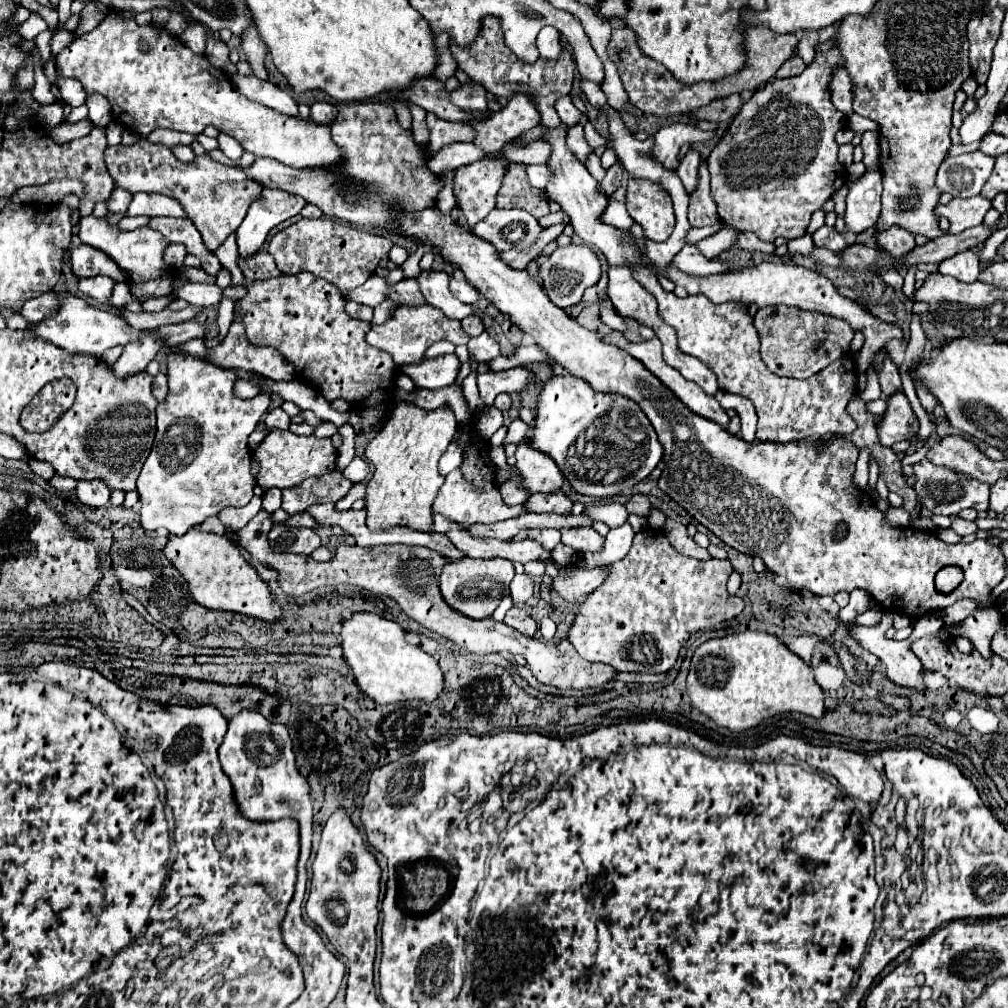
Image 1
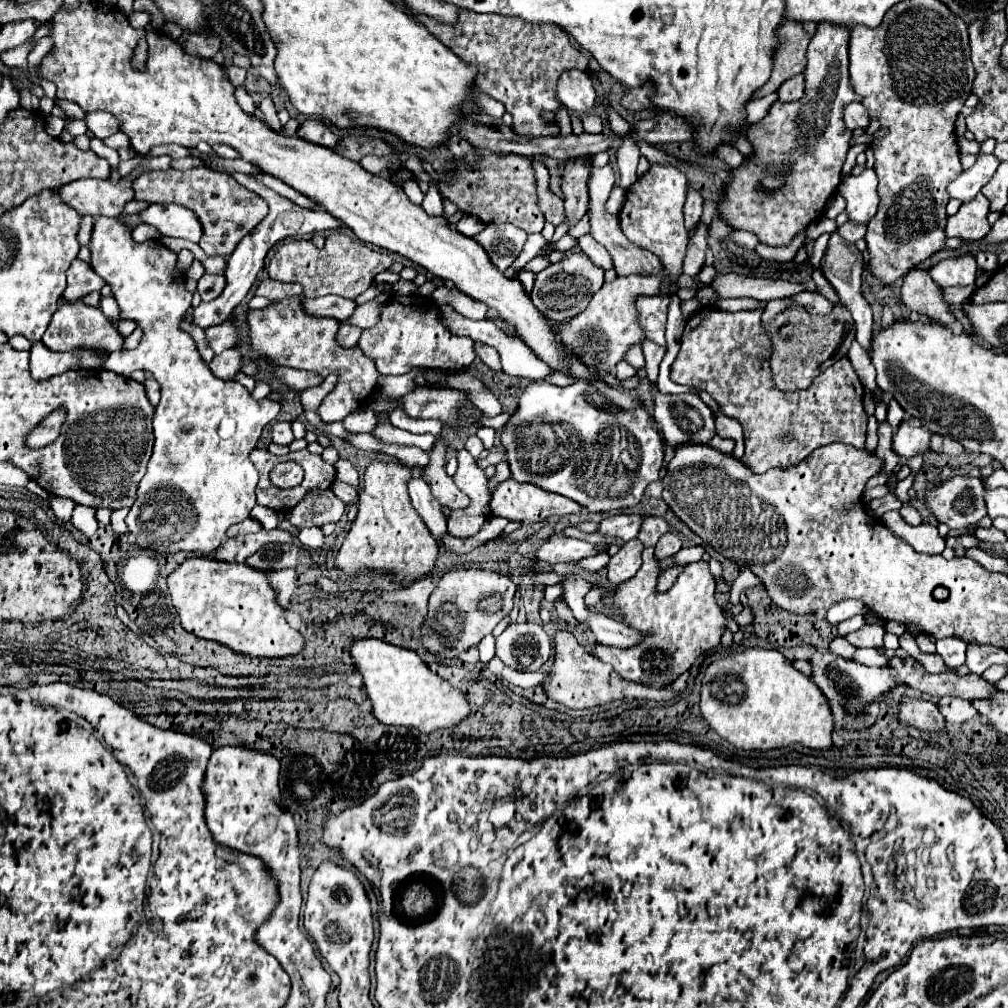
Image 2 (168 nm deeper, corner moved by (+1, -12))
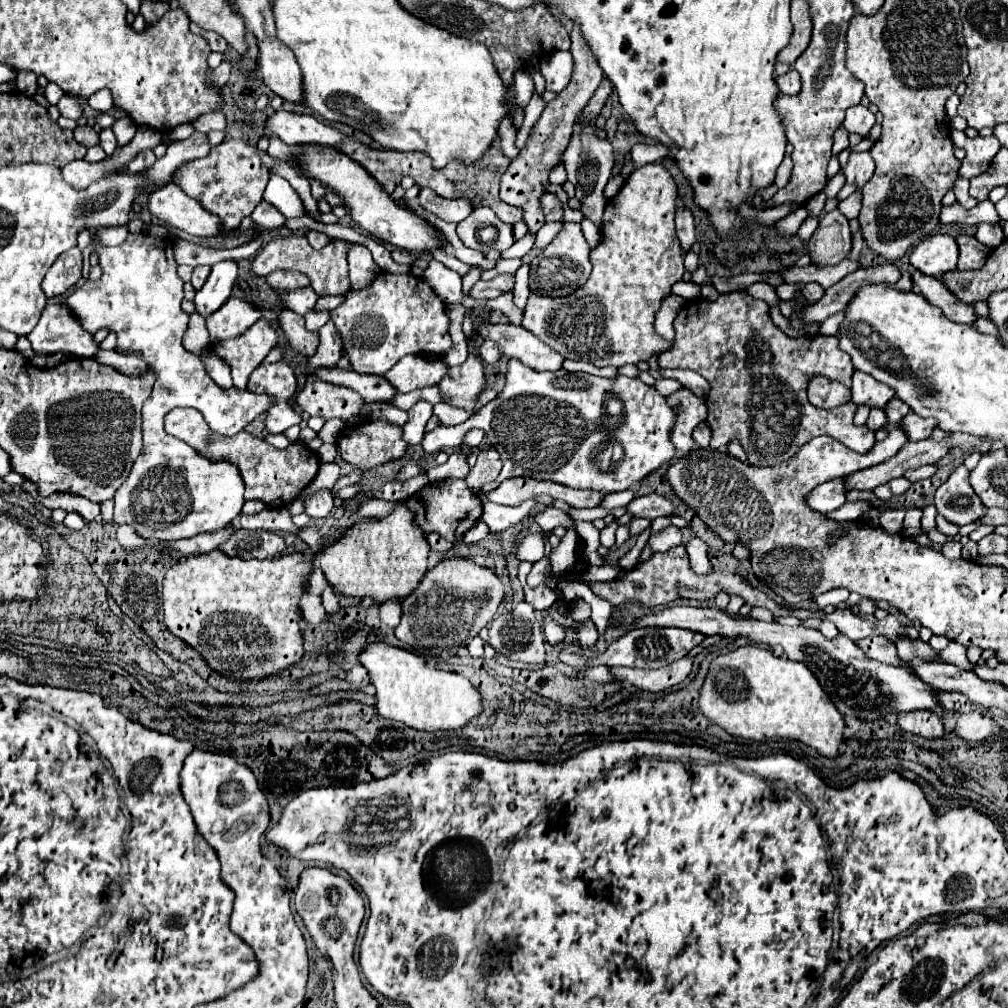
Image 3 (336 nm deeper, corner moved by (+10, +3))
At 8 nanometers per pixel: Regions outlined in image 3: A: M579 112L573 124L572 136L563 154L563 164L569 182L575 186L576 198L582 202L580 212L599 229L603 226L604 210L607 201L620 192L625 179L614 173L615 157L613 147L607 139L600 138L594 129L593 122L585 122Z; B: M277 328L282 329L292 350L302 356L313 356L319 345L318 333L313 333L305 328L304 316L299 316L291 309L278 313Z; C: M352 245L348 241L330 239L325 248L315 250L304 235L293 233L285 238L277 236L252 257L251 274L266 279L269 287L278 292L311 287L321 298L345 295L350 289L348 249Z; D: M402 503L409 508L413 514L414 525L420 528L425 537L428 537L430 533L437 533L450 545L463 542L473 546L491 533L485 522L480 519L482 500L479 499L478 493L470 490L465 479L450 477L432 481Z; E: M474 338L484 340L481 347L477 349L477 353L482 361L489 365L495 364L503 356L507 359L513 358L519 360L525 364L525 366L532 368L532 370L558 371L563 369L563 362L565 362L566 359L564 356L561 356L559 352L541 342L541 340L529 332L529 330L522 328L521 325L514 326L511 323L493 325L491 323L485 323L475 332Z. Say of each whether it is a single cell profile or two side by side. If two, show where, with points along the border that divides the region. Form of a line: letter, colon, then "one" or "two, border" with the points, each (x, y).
A: two, border (614, 173), (608, 179), (603, 189), (603, 194), (608, 199)
B: one
C: two, border (265, 278), (277, 269), (293, 269), (300, 271), (308, 279), (310, 286)
D: two, border (480, 519), (462, 536), (463, 541)
E: two, border (483, 339), (490, 339), (502, 355)

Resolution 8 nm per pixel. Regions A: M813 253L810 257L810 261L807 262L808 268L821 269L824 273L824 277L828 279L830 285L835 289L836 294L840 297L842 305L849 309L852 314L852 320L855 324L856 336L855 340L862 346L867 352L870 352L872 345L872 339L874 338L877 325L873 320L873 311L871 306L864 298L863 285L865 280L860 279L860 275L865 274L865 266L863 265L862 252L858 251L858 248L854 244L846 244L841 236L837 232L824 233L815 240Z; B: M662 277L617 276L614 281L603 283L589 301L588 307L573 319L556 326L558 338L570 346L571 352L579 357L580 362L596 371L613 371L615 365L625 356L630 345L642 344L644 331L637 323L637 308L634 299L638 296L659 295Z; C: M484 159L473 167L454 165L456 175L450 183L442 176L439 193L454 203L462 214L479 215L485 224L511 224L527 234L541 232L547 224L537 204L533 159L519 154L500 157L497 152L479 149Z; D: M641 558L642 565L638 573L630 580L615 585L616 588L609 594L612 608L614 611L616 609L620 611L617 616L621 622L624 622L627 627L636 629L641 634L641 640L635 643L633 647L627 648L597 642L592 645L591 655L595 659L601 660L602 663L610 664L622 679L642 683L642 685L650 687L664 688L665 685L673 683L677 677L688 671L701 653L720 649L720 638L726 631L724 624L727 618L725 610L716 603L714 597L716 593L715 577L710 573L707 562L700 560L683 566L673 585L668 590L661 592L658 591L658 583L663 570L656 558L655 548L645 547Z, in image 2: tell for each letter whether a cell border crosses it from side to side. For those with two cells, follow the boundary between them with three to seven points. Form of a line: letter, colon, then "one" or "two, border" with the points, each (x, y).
A: two, border (832, 233), (821, 257), (820, 268)
B: one
C: one
D: one

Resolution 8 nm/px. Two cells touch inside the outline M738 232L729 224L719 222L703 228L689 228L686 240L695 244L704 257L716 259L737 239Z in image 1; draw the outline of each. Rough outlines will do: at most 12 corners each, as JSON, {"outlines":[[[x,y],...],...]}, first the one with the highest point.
{"outlines":[[[720,220],[712,226],[689,228],[688,244],[698,243],[721,231],[726,224]],[[736,229],[721,231],[694,244],[704,257],[716,259],[734,243]]]}

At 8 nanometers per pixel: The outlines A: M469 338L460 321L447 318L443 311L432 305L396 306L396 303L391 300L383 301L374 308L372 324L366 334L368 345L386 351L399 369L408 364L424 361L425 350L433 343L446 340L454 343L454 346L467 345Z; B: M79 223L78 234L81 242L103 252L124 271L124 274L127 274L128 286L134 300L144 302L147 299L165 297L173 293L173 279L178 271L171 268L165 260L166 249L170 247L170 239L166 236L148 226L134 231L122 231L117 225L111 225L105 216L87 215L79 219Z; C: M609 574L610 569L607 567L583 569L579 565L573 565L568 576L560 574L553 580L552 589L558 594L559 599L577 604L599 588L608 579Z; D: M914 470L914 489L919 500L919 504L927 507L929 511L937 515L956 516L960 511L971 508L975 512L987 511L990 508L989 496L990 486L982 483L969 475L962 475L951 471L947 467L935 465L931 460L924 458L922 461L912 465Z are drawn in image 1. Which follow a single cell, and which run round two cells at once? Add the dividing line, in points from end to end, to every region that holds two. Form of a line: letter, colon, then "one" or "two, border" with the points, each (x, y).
A: two, border (396, 306), (385, 320), (372, 323)
B: one
C: one
D: one

